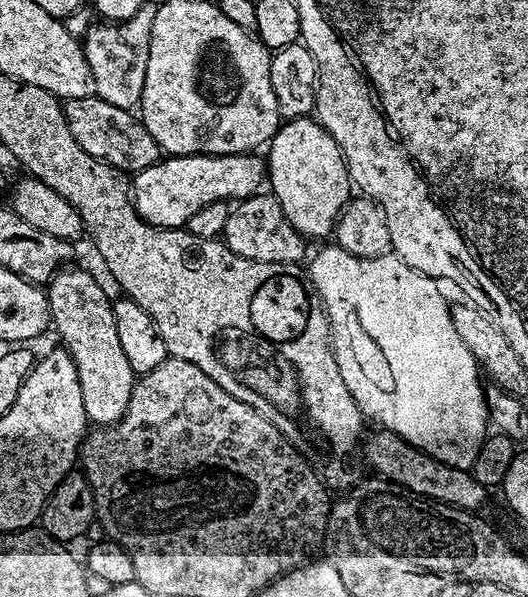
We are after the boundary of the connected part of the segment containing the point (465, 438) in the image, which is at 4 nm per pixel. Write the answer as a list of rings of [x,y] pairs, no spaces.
[[[328,244],[324,250],[316,252],[315,259],[312,260],[311,266],[309,265],[309,273],[323,301],[323,309],[327,312],[327,321],[331,324],[331,349],[335,351],[335,363],[341,372],[341,380],[345,380],[345,388],[349,388],[353,400],[364,415],[370,421],[372,418],[375,424],[378,424],[382,429],[391,430],[409,444],[419,447],[427,454],[432,454],[437,461],[456,466],[462,470],[470,468],[481,448],[483,439],[489,433],[485,386],[479,383],[481,367],[475,361],[473,352],[469,352],[469,348],[465,348],[460,334],[457,333],[457,328],[453,328],[451,306],[443,299],[443,294],[439,291],[440,283],[436,279],[430,278],[428,274],[417,272],[417,268],[409,268],[409,264],[405,264],[405,260],[398,258],[394,252],[388,252],[376,258],[358,258],[345,252],[345,248],[334,244]]]

